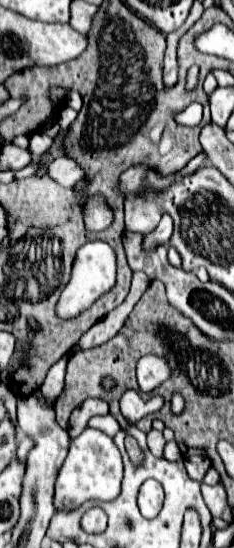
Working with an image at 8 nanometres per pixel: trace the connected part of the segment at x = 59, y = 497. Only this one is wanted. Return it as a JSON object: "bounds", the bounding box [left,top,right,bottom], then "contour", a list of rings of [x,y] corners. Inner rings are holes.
{"bounds":[55,427,123,509],"contour":[[[87,427],[77,439],[71,441],[69,455],[59,471],[55,483],[55,509],[77,509],[83,501],[99,499],[111,501],[121,493],[123,461],[113,439],[99,429]]]}

